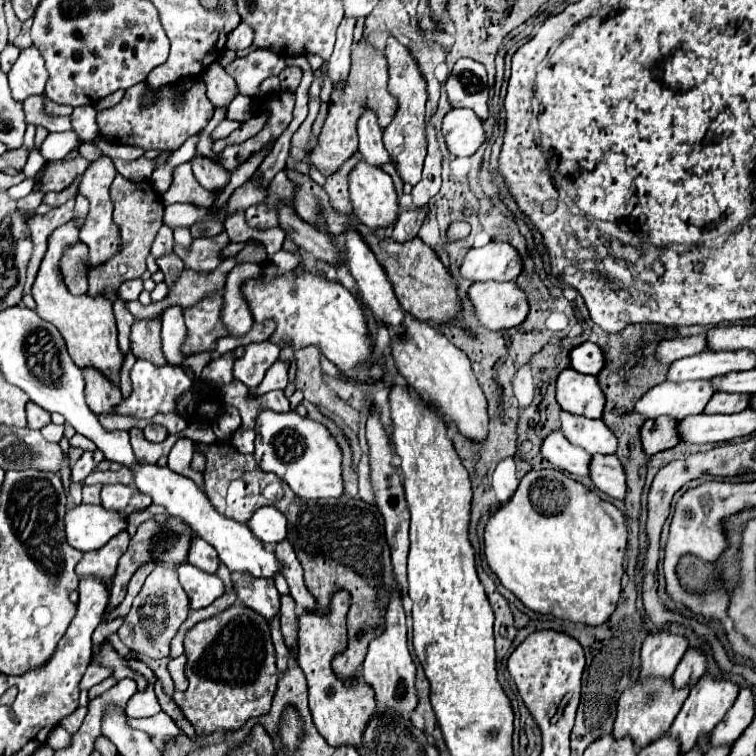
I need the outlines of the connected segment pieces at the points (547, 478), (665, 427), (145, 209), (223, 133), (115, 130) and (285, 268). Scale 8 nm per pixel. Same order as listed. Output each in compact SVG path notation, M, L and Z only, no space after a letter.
M550 468L528 472L520 480L512 500L490 516L484 532L484 552L488 566L500 578L500 584L508 588L528 610L552 614L554 618L574 624L600 626L616 610L616 602L622 592L626 540L626 520L614 504L600 500L580 482Z
M654 418L644 422L640 434L642 434L642 448L648 456L668 450L680 442L680 434L676 434L674 424L676 424L674 418Z
M120 174L114 178L110 196L112 196L112 202L114 202L114 222L118 224L120 236L122 236L122 250L112 260L108 260L104 266L98 266L90 272L88 294L90 296L102 294L106 300L116 302L118 300L118 294L116 294L118 286L126 280L140 278L142 272L146 270L146 256L150 254L152 240L162 226L164 206L158 200L158 194L150 186L150 182L146 182L146 180L144 182L132 182L132 180L126 180Z
M222 120L222 122L218 124L218 132L216 132L216 128L214 128L210 136L212 136L212 140L226 138L226 136L230 136L230 132L234 132L238 126L240 126L240 122L234 122L234 120Z
M202 80L196 82L186 92L186 96L180 104L174 104L174 98L172 98L174 88L166 86L162 92L162 98L154 106L148 106L148 108L140 106L140 94L142 94L144 86L146 84L140 82L132 88L128 88L124 98L116 106L98 112L96 120L98 120L100 134L104 138L108 138L114 144L130 144L130 146L138 146L144 150L178 150L186 142L186 138L198 134L214 114L214 106L206 96Z
M281 249L272 256L272 261L277 265L276 276L294 269L300 260L302 260L302 256L299 250L296 253L290 253Z

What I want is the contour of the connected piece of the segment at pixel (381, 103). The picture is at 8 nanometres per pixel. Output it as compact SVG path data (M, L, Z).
M368 40L358 42L358 46L352 48L352 70L348 72L348 82L340 90L332 90L328 116L324 120L322 132L318 136L316 148L308 156L308 164L318 168L324 176L334 174L352 154L358 150L358 136L356 136L356 122L364 110L372 110L380 122L380 128L386 130L386 126L392 122L396 114L396 98L386 88L388 84L388 66L386 56L372 48Z

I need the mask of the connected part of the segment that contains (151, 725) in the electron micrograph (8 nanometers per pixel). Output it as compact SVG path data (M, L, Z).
M160 712L149 718L128 718L128 724L138 730L145 731L151 736L176 737L182 733L172 719L164 712Z

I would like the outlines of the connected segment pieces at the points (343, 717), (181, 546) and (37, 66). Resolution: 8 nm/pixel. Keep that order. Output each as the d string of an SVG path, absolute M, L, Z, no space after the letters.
M336 592L330 610L324 616L322 612L304 612L300 616L300 652L298 652L298 666L304 670L308 680L308 692L310 692L310 714L314 720L314 726L318 728L320 736L332 746L354 746L360 748L364 726L368 726L368 718L376 714L376 702L374 692L368 684L362 680L342 682L332 672L332 658L338 654L340 648L346 646L346 612L348 612L350 600L348 592Z
M168 516L166 522L158 524L156 520L146 520L138 526L136 534L130 538L130 546L128 550L122 554L120 562L118 562L118 568L116 568L116 578L112 580L112 588L110 588L110 604L108 604L108 610L116 608L124 596L126 596L126 586L132 578L132 574L144 566L146 562L156 562L156 564L164 564L168 568L176 568L178 564L184 564L186 558L188 558L188 546L194 538L194 532L192 528L182 520L182 518L176 518L176 516Z
M34 46L22 50L8 74L8 80L12 98L16 98L18 102L24 102L24 98L34 94L44 94L48 70L44 68L44 58L40 50L36 50Z

